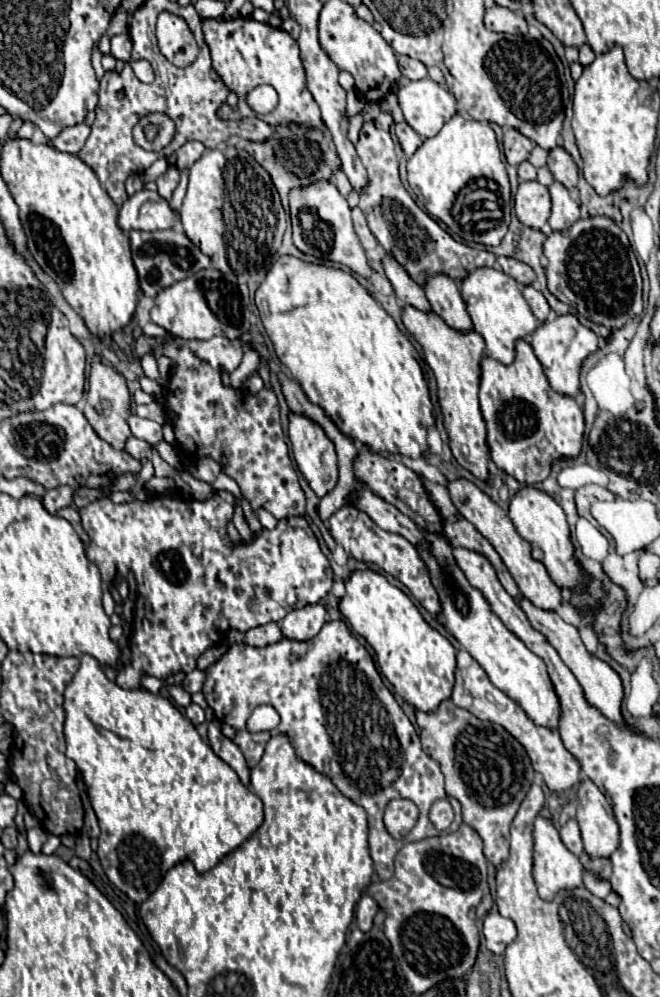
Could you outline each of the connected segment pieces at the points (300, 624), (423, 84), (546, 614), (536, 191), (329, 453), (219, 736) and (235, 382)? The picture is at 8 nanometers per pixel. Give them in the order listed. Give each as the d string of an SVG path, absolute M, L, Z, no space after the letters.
M311 604L291 610L279 626L283 636L287 638L311 640L313 636L317 636L323 624L325 624L325 608L321 604Z
M431 78L405 82L397 90L397 100L407 124L423 138L435 136L457 112L455 98Z
M521 598L521 600L519 600L519 606L521 606L523 612L527 614L531 626L533 626L535 630L539 630L539 632L549 640L549 644L559 652L561 660L563 660L563 662L569 666L569 670L575 674L575 678L579 680L579 684L581 684L583 690L585 690L585 698L587 698L599 712L603 712L609 720L613 720L617 726L625 728L625 722L623 722L623 716L621 716L623 684L621 684L621 678L617 676L617 672L615 672L609 664L605 664L603 660L591 656L591 654L587 652L587 648L583 646L583 642L581 642L579 630L577 630L575 626L567 624L557 612L537 608L537 606L533 606L527 598Z
M521 182L515 194L515 214L521 224L541 228L551 214L549 190L539 182Z
M289 412L289 440L293 444L293 456L295 456L295 462L301 474L305 476L305 480L309 482L309 486L313 488L313 492L319 498L325 496L337 484L337 476L339 476L337 474L337 454L335 454L333 442L325 436L323 428L317 422L297 412Z
M213 720L209 722L209 744L213 748L213 752L225 760L241 778L241 782L247 786L249 784L249 768L245 764L245 758L239 750L239 746L235 746L233 740L229 740L223 732L221 732L221 722Z
M255 348L245 350L243 362L241 362L239 368L231 374L231 386L233 386L235 390L239 390L239 388L243 386L243 382L245 382L251 374L257 372L257 368L259 368L259 360L261 360L261 356L259 356L259 352L257 352Z

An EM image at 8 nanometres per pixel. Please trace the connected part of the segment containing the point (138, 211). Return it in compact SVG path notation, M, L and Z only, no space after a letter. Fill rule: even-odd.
M141 190L129 196L119 210L119 228L129 230L163 230L173 228L179 216L171 210L169 202L159 198L157 192Z

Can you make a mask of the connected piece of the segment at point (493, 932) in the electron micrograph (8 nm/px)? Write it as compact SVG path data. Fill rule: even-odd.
M489 912L483 920L483 934L485 946L495 954L503 954L505 948L515 940L517 930L513 920L503 918L499 912Z

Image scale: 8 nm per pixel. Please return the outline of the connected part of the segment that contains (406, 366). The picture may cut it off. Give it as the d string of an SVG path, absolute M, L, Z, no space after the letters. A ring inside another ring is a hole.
M281 256L273 268L267 272L267 280L257 288L255 292L255 304L259 308L259 316L261 322L265 326L267 336L271 338L273 346L275 346L275 354L279 356L279 360L287 366L287 372L291 374L291 378L295 378L303 392L307 394L307 398L321 406L327 416L339 426L339 430L349 436L349 438L357 438L361 444L367 444L371 450L381 452L381 454L403 454L409 458L421 458L425 448L427 448L427 428L435 424L433 420L433 404L429 398L429 388L427 388L427 380L423 376L423 370L419 366L419 362L413 356L413 346L409 342L409 338L397 328L395 320L381 308L381 304L347 272L339 270L339 268L331 268L331 266L323 266L323 264L311 264L311 262L303 262L295 256Z

